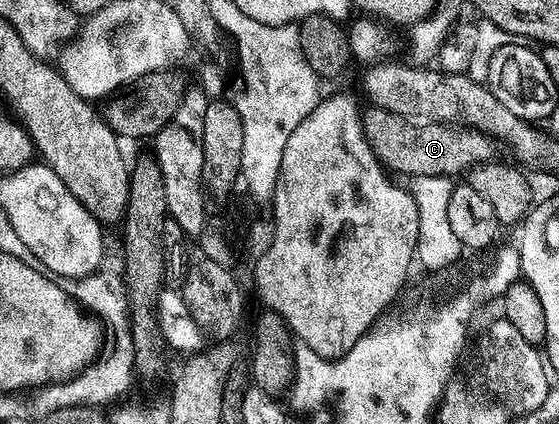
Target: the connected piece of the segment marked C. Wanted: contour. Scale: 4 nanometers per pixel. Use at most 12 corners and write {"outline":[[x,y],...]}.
{"outline":[[373,105],[362,127],[383,167],[457,177],[495,158],[470,127]]}

